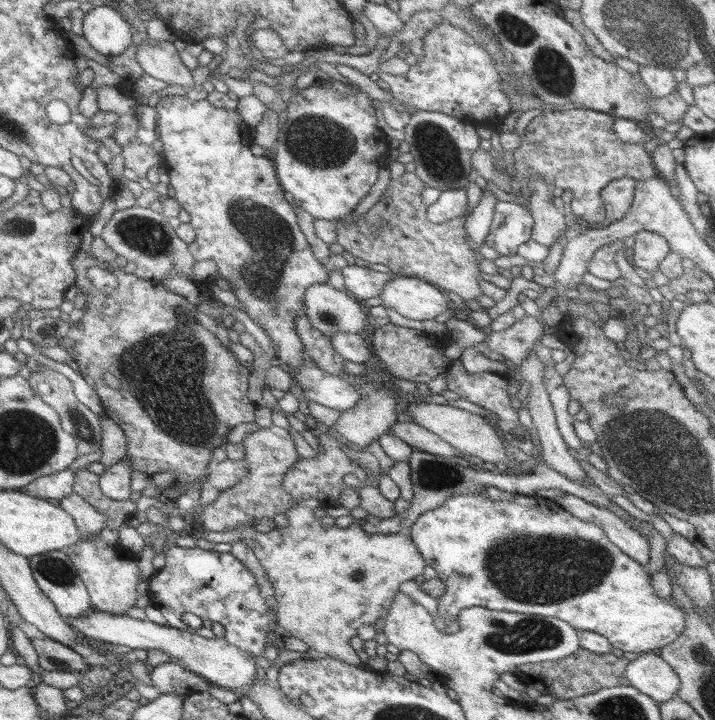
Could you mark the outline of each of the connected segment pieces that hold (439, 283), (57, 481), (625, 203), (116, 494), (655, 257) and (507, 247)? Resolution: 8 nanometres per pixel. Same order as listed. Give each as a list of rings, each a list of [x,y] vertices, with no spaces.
[[[406,172],[392,179],[386,192],[380,196],[375,205],[368,206],[362,216],[353,213],[334,220],[337,232],[337,243],[355,257],[360,257],[372,264],[384,264],[394,275],[422,279],[442,292],[454,292],[471,305],[473,300],[482,295],[478,284],[481,270],[472,250],[472,242],[464,228],[464,216],[452,218],[434,224],[426,218],[428,204],[422,202],[420,193],[426,186],[414,172]]]
[[[66,468],[54,474],[40,476],[26,485],[23,490],[29,495],[58,503],[73,493],[75,473]]]
[[[618,178],[610,182],[608,186],[604,186],[601,194],[601,200],[607,211],[607,216],[602,222],[604,227],[620,220],[630,209],[634,200],[636,184],[637,180],[632,178]]]
[[[126,458],[112,466],[105,467],[104,471],[99,474],[102,494],[115,501],[128,499],[132,492],[130,482],[133,471],[132,464]]]
[[[642,230],[634,236],[633,252],[634,267],[646,272],[654,272],[659,268],[660,261],[669,253],[670,248],[666,238],[659,234]]]
[[[498,201],[486,235],[486,246],[494,248],[500,256],[514,255],[521,244],[531,239],[533,226],[533,216],[526,207],[512,201]]]

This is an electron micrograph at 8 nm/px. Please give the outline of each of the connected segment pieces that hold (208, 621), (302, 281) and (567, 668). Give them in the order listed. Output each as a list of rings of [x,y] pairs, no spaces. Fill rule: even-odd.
[[[174,543],[165,547],[166,564],[159,571],[156,571],[147,580],[147,596],[154,608],[161,611],[166,618],[169,627],[194,632],[204,638],[214,638],[222,635],[226,642],[239,650],[245,651],[249,656],[264,656],[265,649],[272,645],[272,640],[268,638],[269,632],[280,633],[276,623],[275,610],[268,610],[254,579],[254,576],[239,562],[232,554],[219,554],[213,551],[195,548],[180,548]],[[182,614],[196,614],[202,619],[202,627],[192,629],[182,622]]]
[[[186,96],[164,97],[154,102],[154,108],[157,111],[158,148],[164,153],[170,188],[180,206],[190,215],[190,224],[195,230],[196,237],[189,244],[190,254],[196,263],[202,260],[216,262],[215,279],[228,280],[232,292],[244,306],[244,312],[268,334],[279,362],[288,364],[296,374],[305,364],[305,350],[294,329],[304,308],[304,293],[314,284],[326,284],[329,273],[325,264],[314,257],[297,223],[294,208],[284,199],[271,156],[255,156],[250,151],[255,137],[237,110],[216,108],[206,100],[192,101]]]
[[[580,648],[575,654],[566,656],[556,661],[545,661],[542,663],[529,663],[522,669],[517,669],[516,674],[527,686],[538,689],[541,694],[556,697],[556,700],[566,701],[596,690],[613,686],[628,686],[624,671],[629,666],[629,661],[618,658],[614,654],[597,654],[584,648]]]

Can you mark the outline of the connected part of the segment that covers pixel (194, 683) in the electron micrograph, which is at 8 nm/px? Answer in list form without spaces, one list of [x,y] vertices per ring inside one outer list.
[[[171,661],[149,670],[149,675],[158,692],[184,695],[184,698],[194,693],[208,691],[211,686],[205,678],[189,672]]]

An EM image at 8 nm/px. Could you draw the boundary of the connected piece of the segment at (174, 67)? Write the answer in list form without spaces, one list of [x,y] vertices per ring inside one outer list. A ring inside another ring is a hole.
[[[141,38],[137,43],[137,62],[147,76],[162,80],[167,86],[182,86],[186,92],[194,88],[192,72],[185,66],[183,54],[178,53],[172,43],[155,41],[155,45],[146,45]]]

